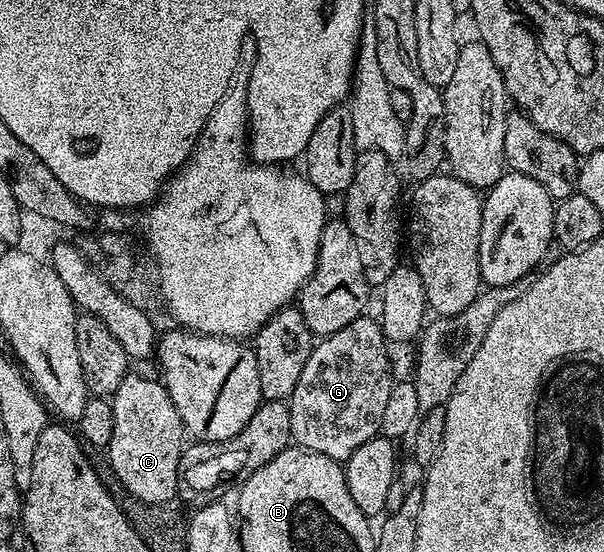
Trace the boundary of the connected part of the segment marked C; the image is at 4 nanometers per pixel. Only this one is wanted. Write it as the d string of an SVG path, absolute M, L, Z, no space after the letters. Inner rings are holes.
M127 373L124 381L114 390L110 399L112 405L112 441L108 448L110 464L122 487L145 503L170 503L178 491L180 476L178 466L184 454L184 428L180 413L176 413L176 405L172 405L172 397L166 391L166 384L157 378L149 379L146 375Z

